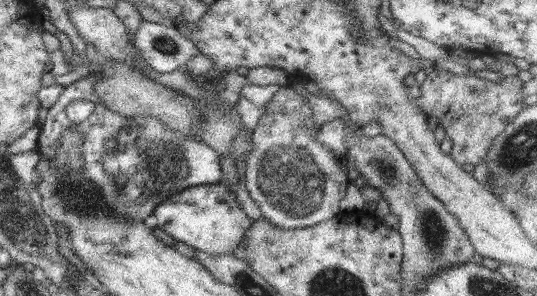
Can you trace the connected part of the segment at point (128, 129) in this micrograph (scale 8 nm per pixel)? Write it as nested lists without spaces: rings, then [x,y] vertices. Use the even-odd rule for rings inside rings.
[[[85,76],[82,79],[73,82],[65,87],[65,89],[61,92],[57,102],[53,106],[51,106],[47,111],[47,116],[45,121],[39,127],[39,137],[35,150],[38,151],[40,157],[42,159],[55,159],[55,156],[58,154],[58,149],[60,148],[60,139],[62,135],[67,131],[77,131],[80,133],[80,137],[82,137],[82,142],[80,143],[80,155],[82,155],[83,165],[80,167],[80,173],[84,175],[87,179],[91,180],[91,183],[95,188],[99,188],[101,190],[101,197],[99,197],[99,202],[103,204],[103,208],[107,208],[109,212],[113,212],[113,218],[117,218],[117,220],[127,220],[127,222],[145,222],[147,217],[150,215],[154,215],[155,210],[159,205],[163,204],[165,200],[171,198],[171,196],[175,195],[175,193],[183,192],[185,189],[189,187],[203,186],[203,184],[219,184],[223,179],[223,172],[219,166],[220,157],[219,154],[216,153],[214,149],[211,149],[208,145],[205,145],[202,141],[194,140],[190,137],[182,136],[179,132],[174,132],[171,128],[164,126],[162,121],[155,116],[140,116],[139,114],[135,114],[134,116],[124,116],[118,113],[115,113],[111,108],[108,108],[99,97],[99,94],[96,92],[96,85],[100,81],[99,78],[95,76]],[[86,99],[92,101],[95,104],[95,109],[93,115],[87,119],[87,121],[83,121],[79,125],[69,125],[67,123],[67,115],[65,115],[65,108],[68,103],[75,100]]]

